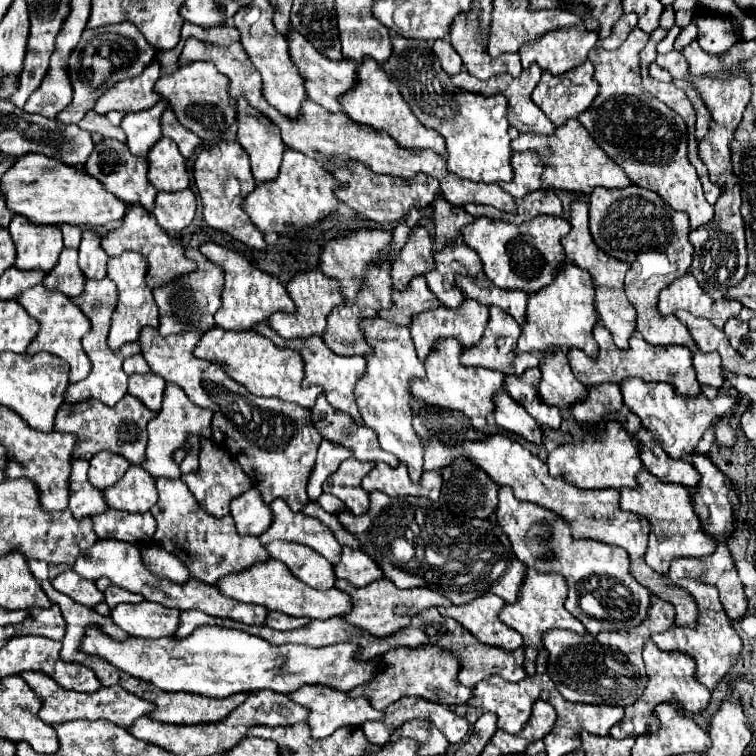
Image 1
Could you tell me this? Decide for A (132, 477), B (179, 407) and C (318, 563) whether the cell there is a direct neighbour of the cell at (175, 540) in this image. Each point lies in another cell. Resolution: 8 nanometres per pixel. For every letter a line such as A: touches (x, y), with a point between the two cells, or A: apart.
A: touches (157, 494)
B: touches (168, 477)
C: touches (267, 552)

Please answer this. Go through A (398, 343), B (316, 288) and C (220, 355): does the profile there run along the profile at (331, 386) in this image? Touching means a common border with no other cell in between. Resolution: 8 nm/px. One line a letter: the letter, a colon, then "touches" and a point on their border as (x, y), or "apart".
A: touches (354, 388)
B: touches (302, 337)
C: touches (303, 367)

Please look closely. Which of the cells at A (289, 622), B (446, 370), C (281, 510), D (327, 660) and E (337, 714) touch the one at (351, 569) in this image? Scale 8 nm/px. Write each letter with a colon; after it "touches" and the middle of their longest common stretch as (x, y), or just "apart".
A: apart
B: apart
C: touches (341, 556)
D: apart
E: apart

